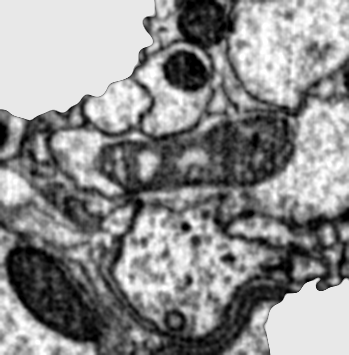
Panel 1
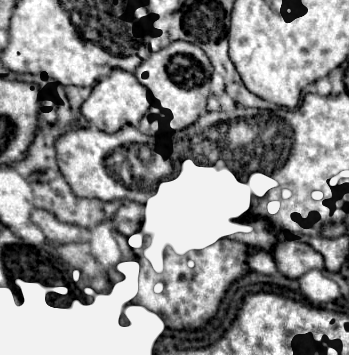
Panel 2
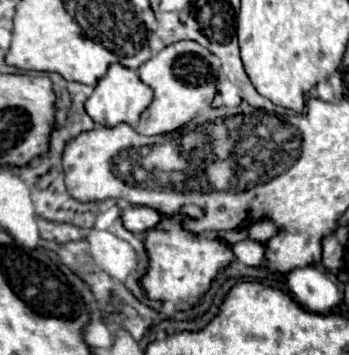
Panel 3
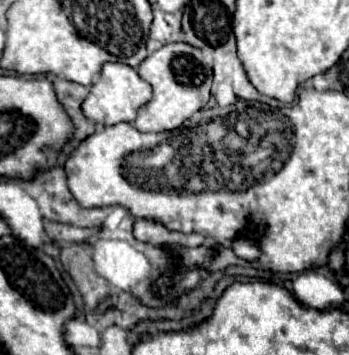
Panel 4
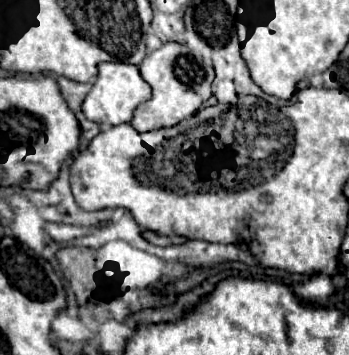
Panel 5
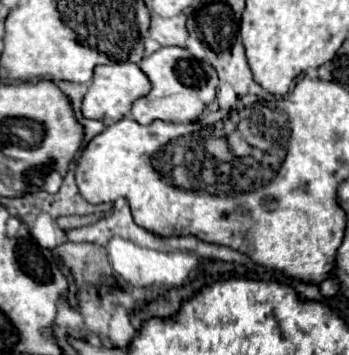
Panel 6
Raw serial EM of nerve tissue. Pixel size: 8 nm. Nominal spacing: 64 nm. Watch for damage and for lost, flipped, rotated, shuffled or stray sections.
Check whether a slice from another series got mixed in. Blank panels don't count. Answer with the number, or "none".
none

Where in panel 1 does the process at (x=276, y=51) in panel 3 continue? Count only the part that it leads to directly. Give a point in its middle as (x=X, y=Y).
(x=297, y=20)

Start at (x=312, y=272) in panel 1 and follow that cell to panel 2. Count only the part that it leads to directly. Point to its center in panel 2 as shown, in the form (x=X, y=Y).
(x=293, y=260)

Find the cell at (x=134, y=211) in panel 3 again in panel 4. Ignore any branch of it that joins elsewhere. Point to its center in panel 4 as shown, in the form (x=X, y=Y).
(x=147, y=230)

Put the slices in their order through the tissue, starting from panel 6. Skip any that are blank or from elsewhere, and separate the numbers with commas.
6, 5, 4, 3, 2, 1

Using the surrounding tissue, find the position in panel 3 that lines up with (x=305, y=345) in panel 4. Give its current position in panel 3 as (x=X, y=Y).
(x=301, y=347)

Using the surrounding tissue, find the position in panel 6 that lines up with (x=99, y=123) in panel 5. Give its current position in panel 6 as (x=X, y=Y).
(x=98, y=119)

